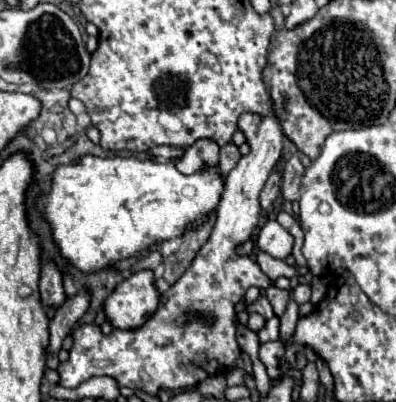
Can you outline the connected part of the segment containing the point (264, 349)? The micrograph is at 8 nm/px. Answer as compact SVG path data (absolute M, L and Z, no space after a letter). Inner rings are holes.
M278 340L276 342L264 342L260 346L260 360L264 362L270 378L276 378L276 376L282 374L282 370L278 368L278 362L280 362L282 354L284 354L284 346Z

